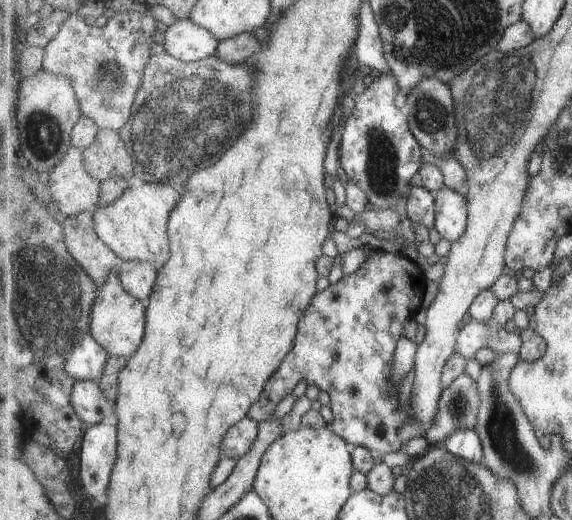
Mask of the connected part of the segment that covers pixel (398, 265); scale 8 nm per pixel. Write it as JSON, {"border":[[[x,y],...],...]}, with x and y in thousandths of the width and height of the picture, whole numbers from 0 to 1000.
{"border":[[[650,481],[643,498],[617,525],[610,531],[600,531],[589,544],[579,546],[575,554],[558,562],[551,573],[544,579],[542,590],[535,596],[535,606],[530,608],[528,619],[521,627],[521,650],[517,652],[516,665],[509,673],[507,681],[500,685],[500,690],[493,696],[493,704],[486,708],[486,713],[467,733],[465,744],[460,748],[458,760],[453,769],[446,773],[446,785],[439,783],[434,792],[434,800],[442,808],[453,812],[465,810],[477,800],[481,785],[488,781],[488,773],[502,762],[502,758],[512,756],[512,746],[523,738],[524,731],[535,731],[538,738],[551,738],[558,750],[565,750],[573,758],[575,783],[580,794],[579,810],[572,812],[568,821],[575,821],[577,827],[596,837],[615,860],[624,856],[635,856],[636,860],[647,862],[652,869],[652,885],[656,892],[668,890],[666,877],[671,869],[694,869],[701,865],[701,858],[719,846],[719,842],[729,842],[741,835],[741,815],[733,808],[720,806],[715,790],[699,790],[698,777],[698,740],[689,748],[682,744],[682,733],[689,723],[689,692],[692,688],[692,677],[696,669],[696,658],[705,646],[705,631],[708,631],[708,619],[724,612],[726,604],[736,588],[740,588],[740,573],[743,573],[743,554],[747,554],[747,535],[740,525],[740,515],[722,502],[708,488],[699,485],[678,487],[668,481]]]}

